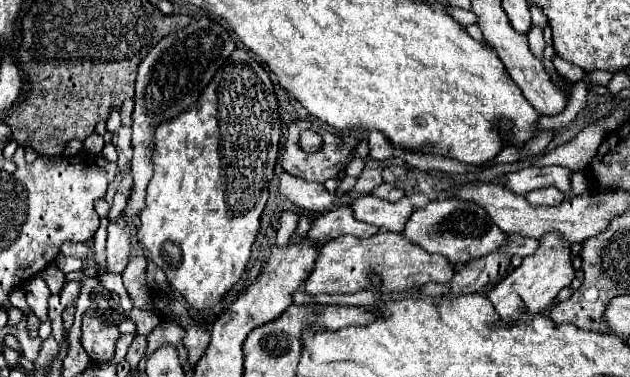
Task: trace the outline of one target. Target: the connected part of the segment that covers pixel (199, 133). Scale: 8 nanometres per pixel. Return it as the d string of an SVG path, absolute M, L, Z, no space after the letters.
M235 49L233 55L227 59L227 63L223 67L219 67L219 71L211 79L211 83L203 89L199 99L189 109L179 113L175 119L159 125L155 129L155 153L153 153L155 173L147 185L147 199L145 199L147 207L139 215L141 227L137 231L137 237L143 243L143 247L149 251L151 259L165 271L171 287L175 291L179 291L195 309L209 309L241 279L241 275L247 267L249 255L251 255L251 245L253 245L257 229L259 229L259 217L261 217L267 197L269 197L269 183L273 179L273 169L275 169L277 155L279 155L279 141L281 141L281 113L279 113L279 103L277 103L277 93L275 93L273 81L269 77L269 71L247 49Z

